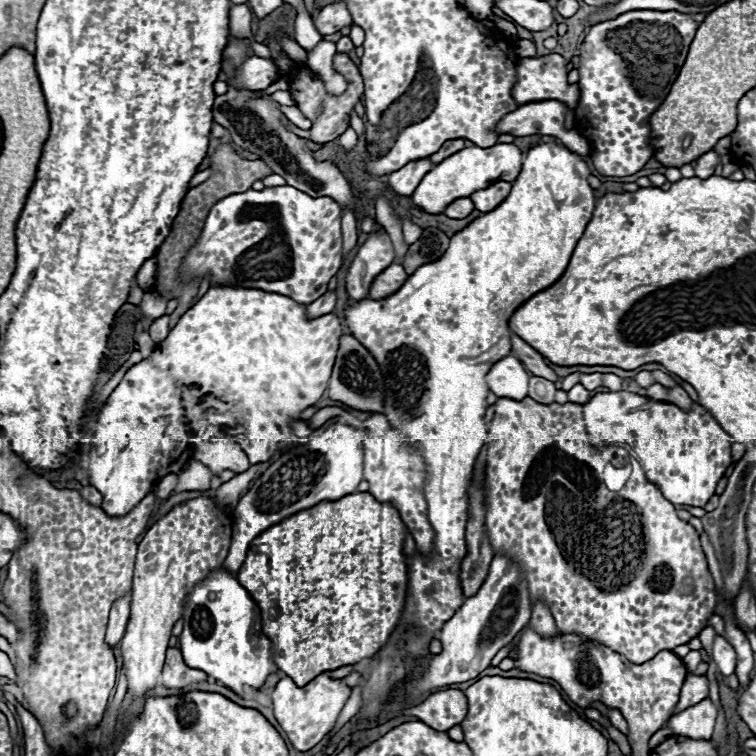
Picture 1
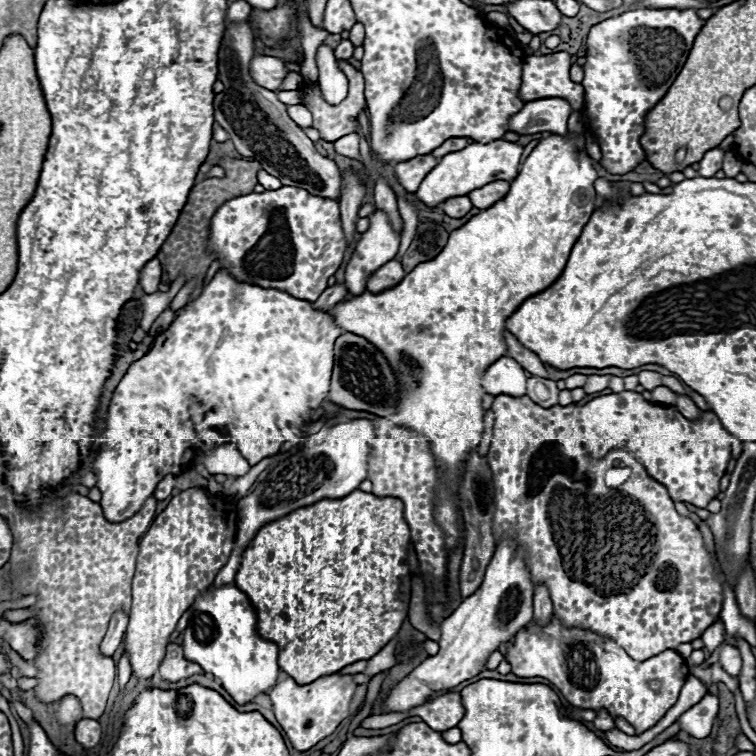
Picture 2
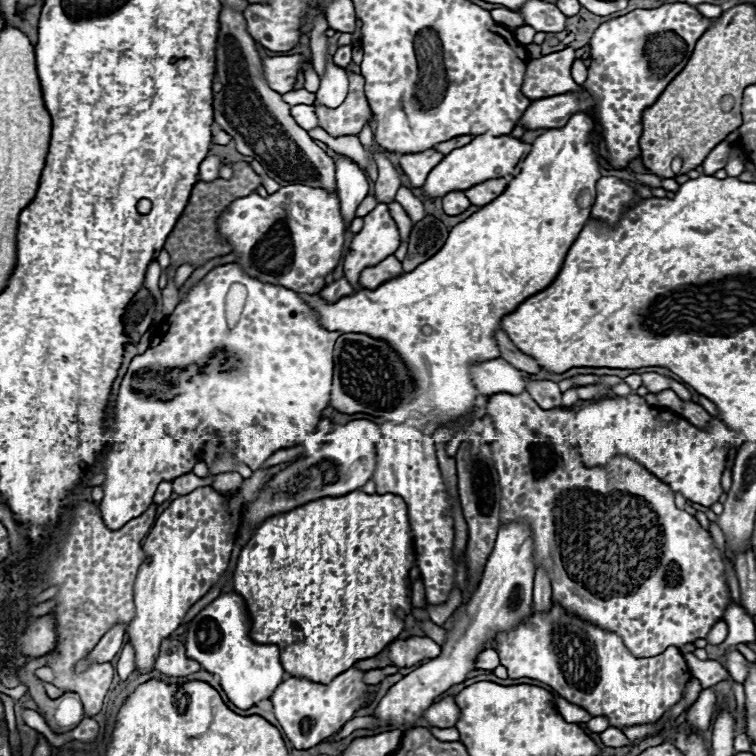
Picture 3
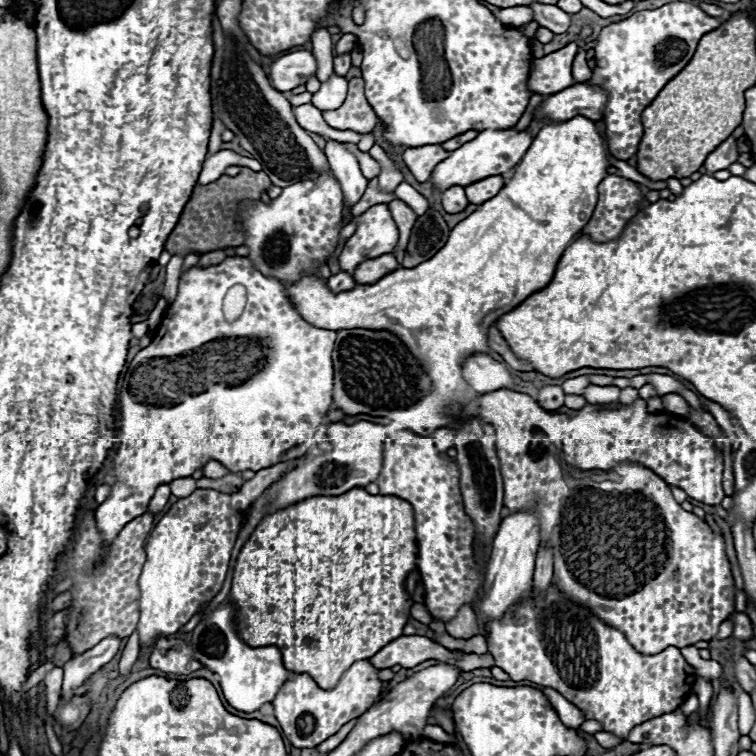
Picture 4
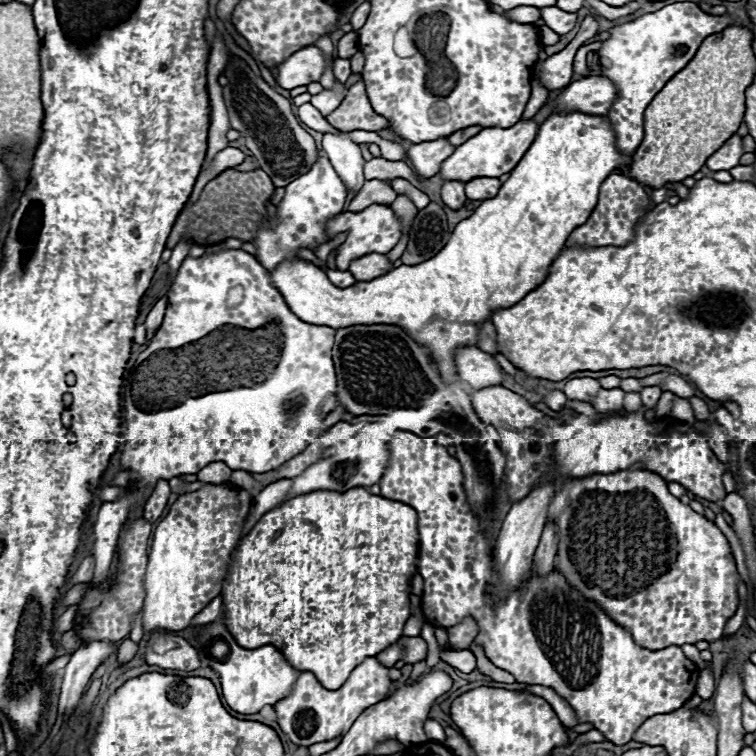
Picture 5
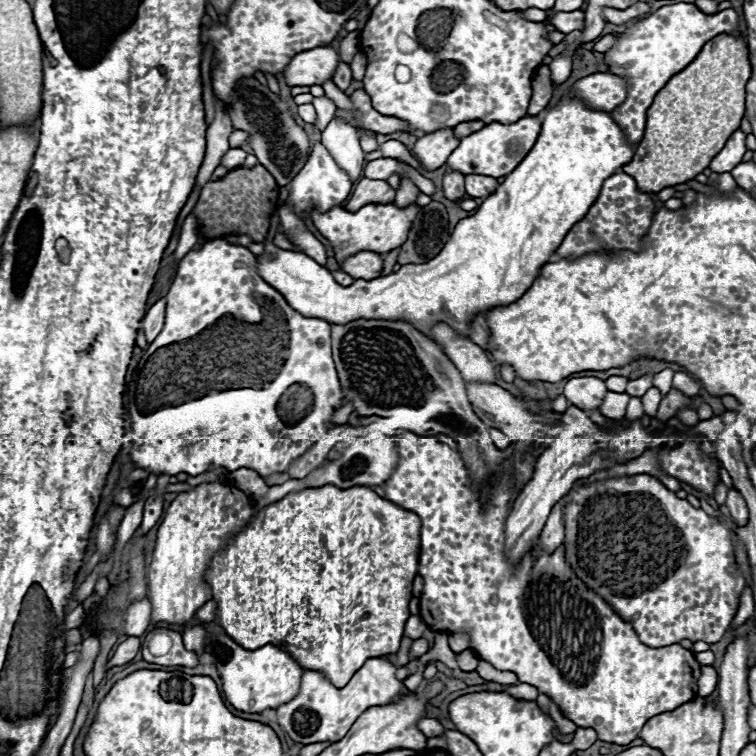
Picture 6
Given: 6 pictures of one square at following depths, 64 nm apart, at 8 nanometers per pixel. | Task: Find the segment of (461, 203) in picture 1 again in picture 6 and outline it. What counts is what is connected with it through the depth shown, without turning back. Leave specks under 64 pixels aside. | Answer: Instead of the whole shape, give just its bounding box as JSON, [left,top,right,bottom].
[444,172,464,202]

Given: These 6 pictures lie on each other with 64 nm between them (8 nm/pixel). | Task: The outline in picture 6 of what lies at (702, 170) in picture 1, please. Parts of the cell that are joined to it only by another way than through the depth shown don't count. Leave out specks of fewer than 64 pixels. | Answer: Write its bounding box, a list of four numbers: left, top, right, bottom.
[710,130,746,172]

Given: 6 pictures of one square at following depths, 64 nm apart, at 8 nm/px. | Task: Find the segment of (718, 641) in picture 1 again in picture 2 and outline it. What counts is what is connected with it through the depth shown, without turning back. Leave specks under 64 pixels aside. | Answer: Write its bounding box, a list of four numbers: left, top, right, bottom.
[718,642,742,676]

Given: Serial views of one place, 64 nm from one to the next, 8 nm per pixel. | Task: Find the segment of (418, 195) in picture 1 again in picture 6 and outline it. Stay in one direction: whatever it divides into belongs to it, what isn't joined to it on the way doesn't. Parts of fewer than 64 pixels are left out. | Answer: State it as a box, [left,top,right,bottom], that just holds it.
[446,116,540,178]

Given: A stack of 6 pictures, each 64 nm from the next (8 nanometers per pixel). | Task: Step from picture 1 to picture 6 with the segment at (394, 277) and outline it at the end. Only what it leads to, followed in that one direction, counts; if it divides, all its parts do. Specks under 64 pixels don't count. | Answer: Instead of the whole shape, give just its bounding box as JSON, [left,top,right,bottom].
[342,252,382,278]

